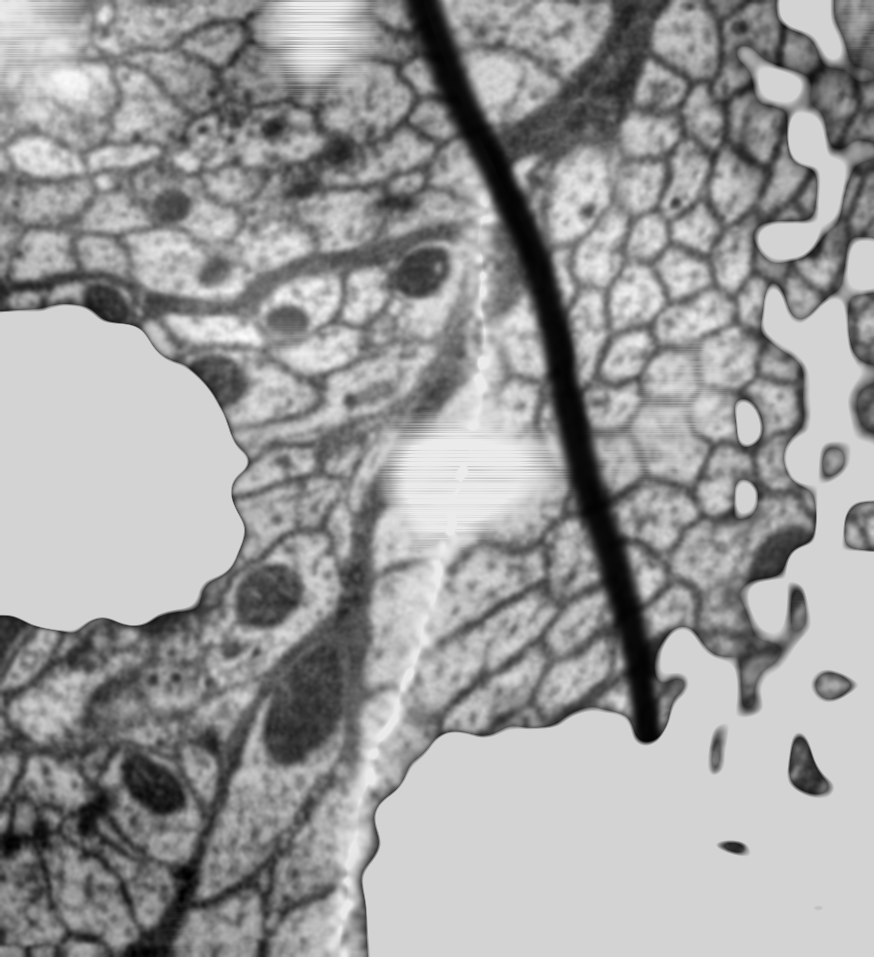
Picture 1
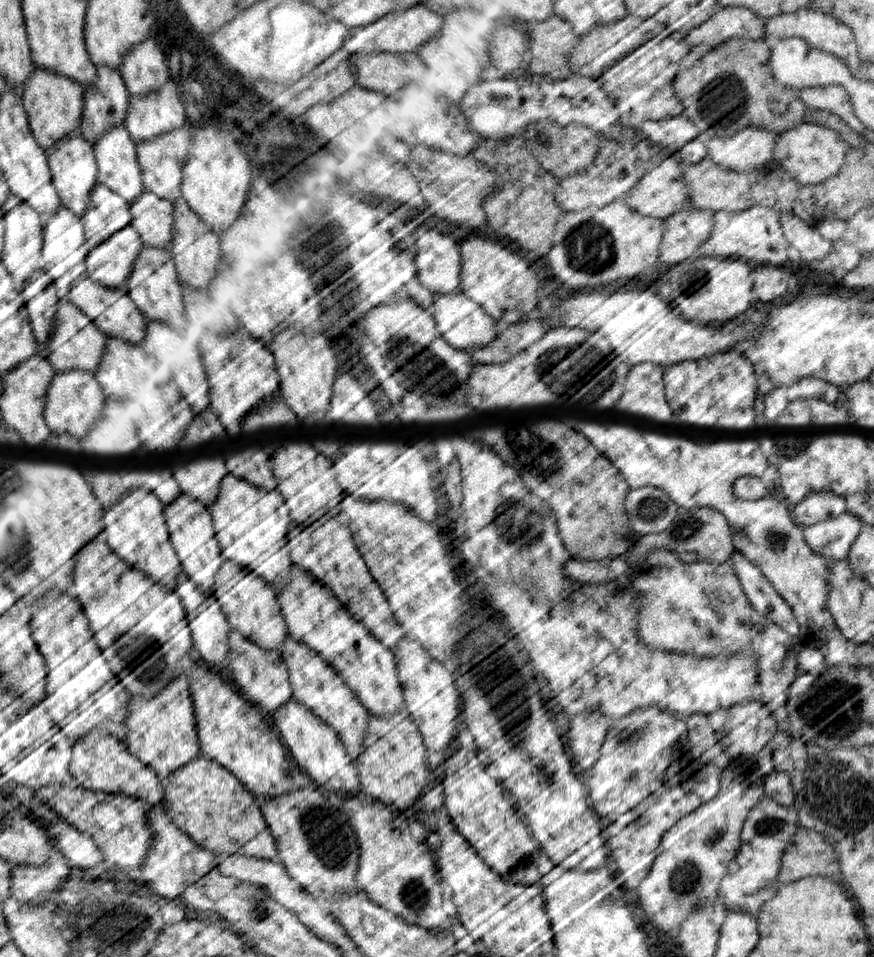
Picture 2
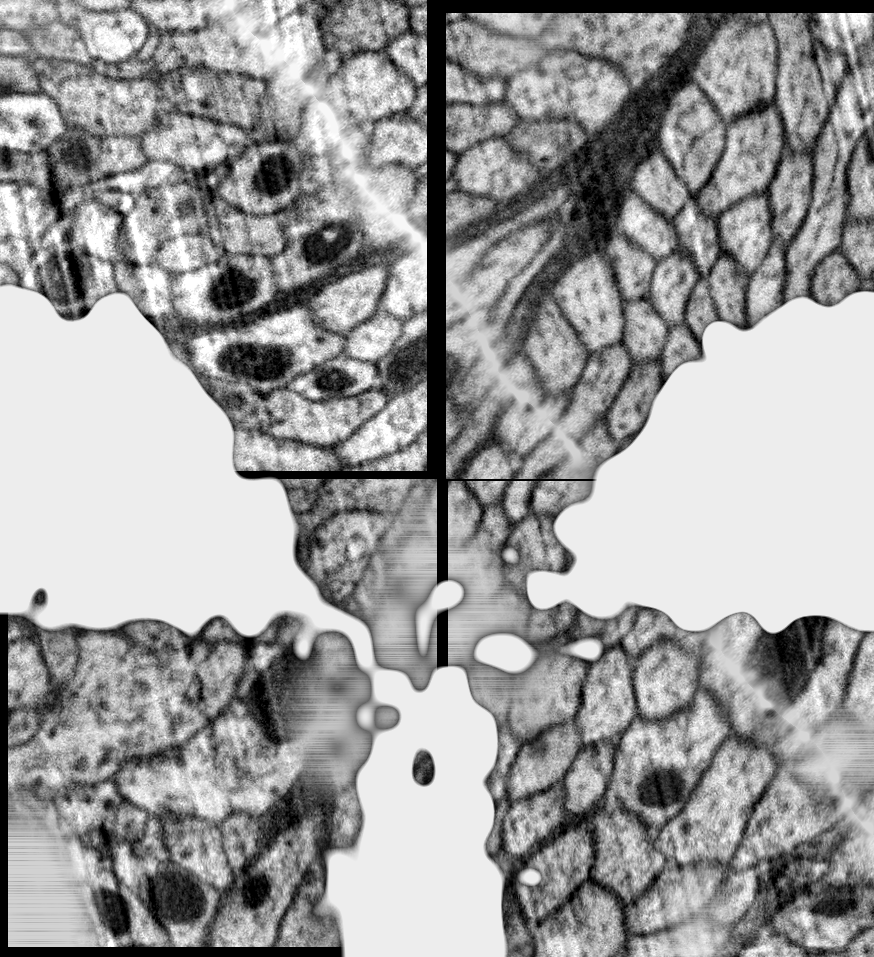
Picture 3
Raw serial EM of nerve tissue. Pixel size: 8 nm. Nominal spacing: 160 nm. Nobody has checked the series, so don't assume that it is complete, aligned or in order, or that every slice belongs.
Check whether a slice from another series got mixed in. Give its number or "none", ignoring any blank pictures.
none

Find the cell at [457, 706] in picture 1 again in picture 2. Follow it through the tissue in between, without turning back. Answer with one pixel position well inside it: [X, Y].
[314, 684]

